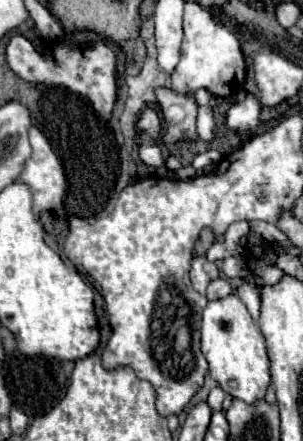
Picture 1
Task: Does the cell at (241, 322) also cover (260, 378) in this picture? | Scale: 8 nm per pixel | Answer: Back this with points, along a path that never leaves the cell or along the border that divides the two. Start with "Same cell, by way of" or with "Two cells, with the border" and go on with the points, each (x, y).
Same cell, by way of (244, 340)

